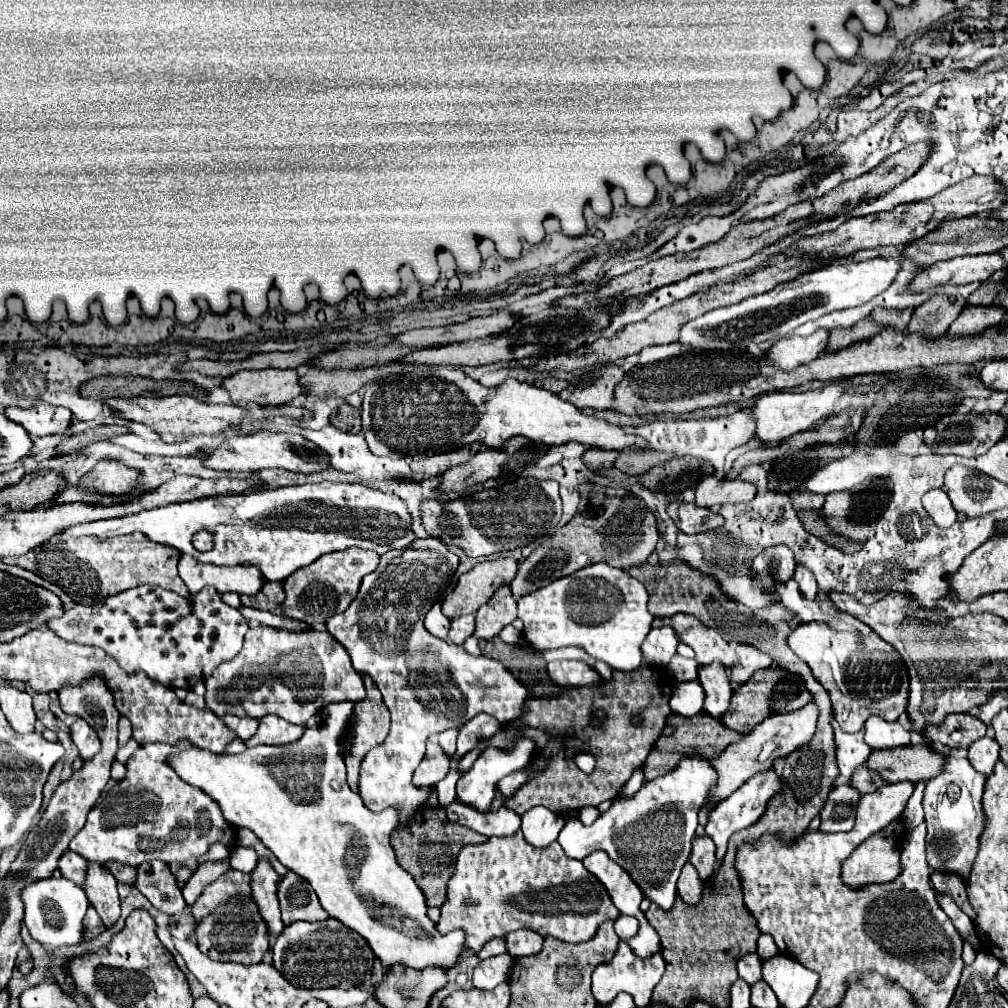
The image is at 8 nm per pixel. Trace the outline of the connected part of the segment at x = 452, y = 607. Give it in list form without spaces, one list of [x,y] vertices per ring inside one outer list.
[[[500,557],[496,561],[476,565],[468,573],[460,575],[458,585],[442,603],[442,613],[448,619],[476,613],[478,607],[482,607],[500,585],[508,585],[510,579],[514,579],[516,567],[518,563],[512,557]]]

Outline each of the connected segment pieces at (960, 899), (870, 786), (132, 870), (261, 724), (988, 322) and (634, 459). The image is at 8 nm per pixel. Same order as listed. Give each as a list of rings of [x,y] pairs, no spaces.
[[[932,871],[932,885],[936,891],[948,891],[954,901],[958,905],[962,905],[964,913],[970,917],[970,919],[976,919],[976,911],[974,907],[968,903],[968,895],[966,895],[966,889],[964,889],[964,881],[962,877],[954,875],[954,873],[942,873],[942,871]]]
[[[862,765],[862,767],[856,767],[850,785],[864,795],[864,793],[874,793],[878,787],[884,785],[884,781],[880,779],[880,775],[874,775],[874,771],[870,771],[866,765]]]
[[[108,863],[106,869],[112,871],[112,875],[116,877],[118,883],[126,883],[130,887],[134,887],[136,883],[136,873],[138,873],[138,867],[126,867],[126,865],[120,865],[120,863]]]
[[[320,715],[312,717],[304,727],[302,725],[292,725],[286,723],[284,719],[278,717],[262,717],[258,721],[258,731],[246,741],[246,747],[254,747],[254,745],[286,745],[286,743],[294,743],[296,739],[302,737],[302,733],[308,727],[318,727]]]
[[[968,305],[964,307],[964,311],[958,315],[958,319],[950,325],[950,333],[978,333],[978,331],[984,331],[984,327],[992,327],[996,323],[1000,323],[1000,319],[1004,317],[1004,309],[998,307],[998,305],[988,305],[988,307],[982,307],[982,305]]]
[[[646,451],[646,453],[622,453],[616,459],[614,467],[628,473],[628,475],[642,475],[650,469],[650,451]]]

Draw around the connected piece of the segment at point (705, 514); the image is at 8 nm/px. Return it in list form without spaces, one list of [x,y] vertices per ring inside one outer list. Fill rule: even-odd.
[[[674,501],[668,505],[668,515],[676,523],[676,527],[686,535],[706,533],[712,529],[720,529],[724,525],[722,515],[714,513],[712,509],[702,509],[694,503]]]

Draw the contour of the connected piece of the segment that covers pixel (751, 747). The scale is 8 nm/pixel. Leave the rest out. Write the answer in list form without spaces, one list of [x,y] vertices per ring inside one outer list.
[[[808,703],[806,707],[802,707],[798,711],[792,711],[786,715],[772,715],[770,719],[766,719],[758,727],[754,727],[752,733],[744,735],[740,741],[726,747],[720,753],[720,757],[710,761],[718,773],[718,783],[710,789],[704,807],[712,809],[716,803],[730,797],[734,789],[738,789],[746,779],[750,779],[750,775],[756,775],[758,771],[770,769],[776,757],[788,755],[794,749],[808,743],[808,739],[812,739],[812,735],[816,731],[816,719],[818,719],[818,707],[814,707],[814,703]]]

